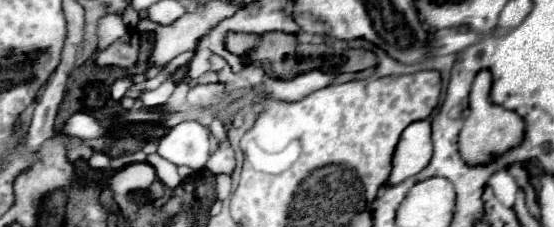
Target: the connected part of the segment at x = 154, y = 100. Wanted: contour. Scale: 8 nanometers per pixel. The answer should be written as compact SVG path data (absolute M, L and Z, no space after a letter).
M165 82L155 90L145 90L139 96L139 100L143 102L145 108L157 108L157 106L163 106L167 102L167 98L173 94L173 90L175 90L175 84L173 82Z

